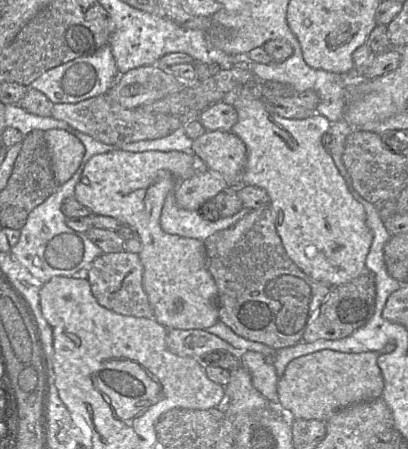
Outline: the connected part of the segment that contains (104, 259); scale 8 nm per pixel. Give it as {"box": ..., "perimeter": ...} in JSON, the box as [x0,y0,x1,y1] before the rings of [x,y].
{"box":[87,250,153,317],"perimeter":[[[125,250],[103,253],[91,264],[87,279],[94,297],[103,307],[126,316],[153,317],[153,310],[143,287],[143,265],[139,254]]]}

